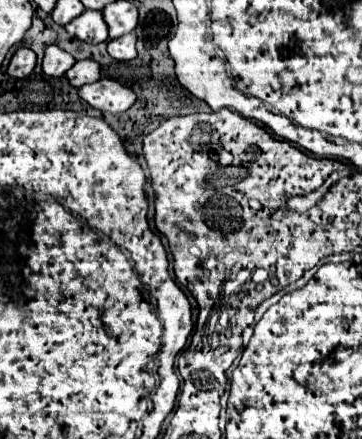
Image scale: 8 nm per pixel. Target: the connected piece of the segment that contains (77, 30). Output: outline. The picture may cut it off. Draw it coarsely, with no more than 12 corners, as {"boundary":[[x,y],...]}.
{"boundary":[[85,11],[65,29],[85,43],[107,41],[101,13]]}

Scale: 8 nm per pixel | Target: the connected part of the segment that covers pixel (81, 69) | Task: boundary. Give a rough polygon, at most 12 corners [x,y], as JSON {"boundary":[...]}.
{"boundary":[[77,61],[65,77],[73,87],[101,79],[95,61]]}

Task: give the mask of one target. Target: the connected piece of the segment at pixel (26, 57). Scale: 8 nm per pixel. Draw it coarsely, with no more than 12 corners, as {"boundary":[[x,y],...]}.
{"boundary":[[19,47],[7,73],[25,79],[35,69],[35,53]]}

